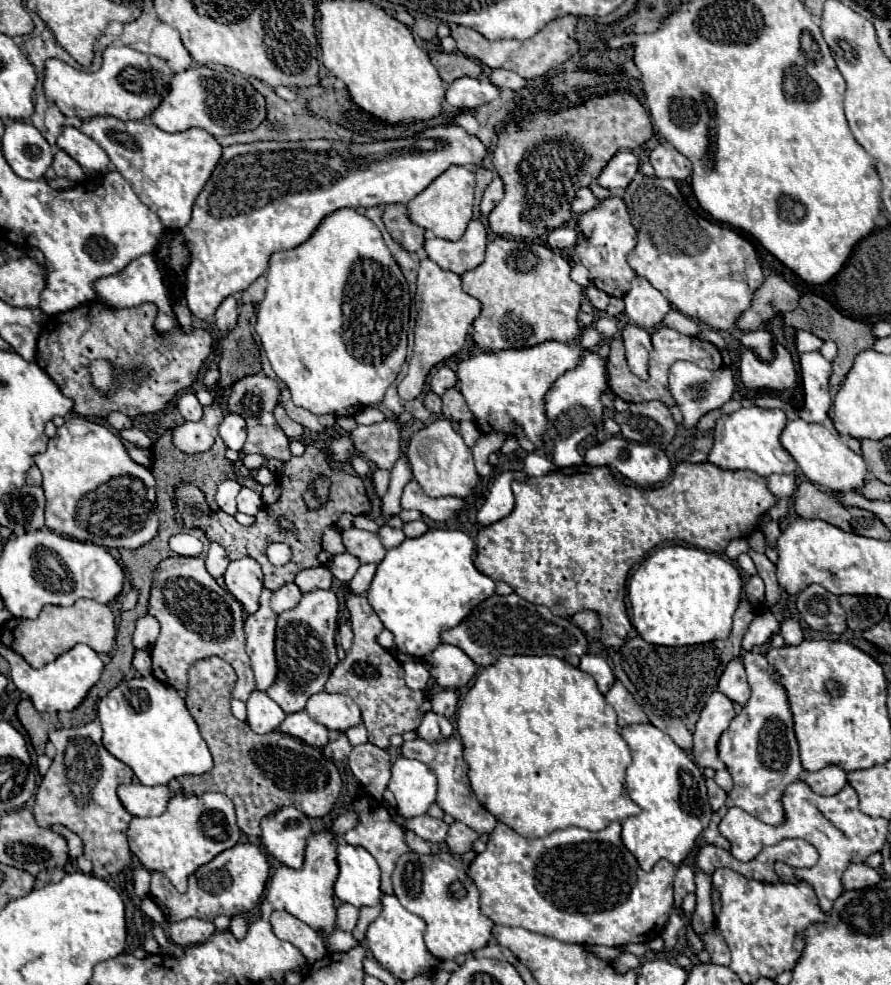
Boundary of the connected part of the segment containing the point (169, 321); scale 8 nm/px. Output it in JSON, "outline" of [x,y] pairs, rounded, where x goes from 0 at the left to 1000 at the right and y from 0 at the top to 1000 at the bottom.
{"outline":[[[163,257],[163,259],[154,261],[152,265],[147,265],[136,277],[120,281],[120,291],[118,291],[118,283],[111,283],[107,287],[107,295],[109,295],[109,302],[116,308],[120,308],[122,312],[154,312],[163,306],[169,306],[178,312],[178,320],[174,324],[176,336],[190,338],[199,332],[194,314],[192,314],[192,299],[190,299],[190,287],[185,283],[185,271],[176,263],[174,257]]]}

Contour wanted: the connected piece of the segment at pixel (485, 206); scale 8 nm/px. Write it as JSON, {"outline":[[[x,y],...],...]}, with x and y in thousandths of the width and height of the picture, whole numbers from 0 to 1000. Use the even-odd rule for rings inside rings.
{"outline":[[[556,180],[556,182],[547,188],[547,192],[544,192],[544,196],[542,196],[542,202],[540,202],[540,218],[549,218],[551,212],[553,212],[562,202],[565,202],[565,184],[562,184],[560,180]]]}

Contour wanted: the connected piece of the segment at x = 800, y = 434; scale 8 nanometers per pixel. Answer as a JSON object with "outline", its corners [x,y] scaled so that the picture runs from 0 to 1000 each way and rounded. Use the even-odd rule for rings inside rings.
{"outline":[[[899,423],[886,425],[877,440],[877,452],[888,460],[903,484],[917,492],[930,494],[933,498],[960,498],[971,488],[973,472],[969,464],[957,460],[942,442],[933,440],[921,429],[908,429]]]}

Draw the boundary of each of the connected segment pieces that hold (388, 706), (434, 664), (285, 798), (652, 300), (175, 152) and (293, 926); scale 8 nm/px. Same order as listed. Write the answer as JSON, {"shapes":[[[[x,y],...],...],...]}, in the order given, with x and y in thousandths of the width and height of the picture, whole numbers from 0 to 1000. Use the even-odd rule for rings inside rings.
{"shapes":[[[[392,600],[392,606],[387,610],[392,622],[394,622],[394,639],[396,639],[396,657],[389,663],[389,667],[378,673],[374,679],[365,702],[369,704],[383,704],[392,706],[405,720],[407,732],[414,738],[414,752],[423,758],[434,760],[437,758],[437,748],[443,744],[455,744],[455,742],[466,742],[473,734],[473,724],[470,716],[475,714],[475,704],[464,702],[455,695],[452,689],[452,677],[450,673],[423,653],[425,643],[432,639],[419,616],[414,614],[410,604],[401,604]]],[[[493,655],[486,663],[477,667],[446,663],[446,669],[452,673],[470,671],[484,683],[484,687],[493,697],[508,702],[522,697],[529,691],[529,687],[535,683],[535,675],[515,657],[508,655]]],[[[226,669],[212,681],[212,702],[208,708],[210,720],[221,732],[226,746],[239,766],[241,779],[230,787],[210,787],[201,791],[208,807],[228,807],[230,803],[241,803],[255,807],[264,815],[266,838],[279,850],[293,848],[293,831],[320,817],[329,817],[345,829],[367,827],[385,799],[383,787],[371,771],[367,771],[358,760],[329,750],[315,742],[304,742],[297,746],[286,744],[277,734],[268,732],[259,724],[259,704],[266,685],[257,673],[250,669]]],[[[724,281],[710,283],[710,291],[699,306],[704,322],[724,334],[735,334],[753,316],[751,306]]],[[[104,119],[89,129],[107,141],[122,157],[131,174],[145,184],[152,198],[174,214],[187,232],[201,232],[214,222],[214,210],[241,168],[248,161],[248,147],[230,131],[185,135],[167,123],[134,123],[127,119]]],[[[306,925],[304,941],[313,953],[329,957],[342,970],[342,974],[360,974],[367,968],[363,951],[358,951],[342,937],[336,937],[336,933],[322,925]]]]}

